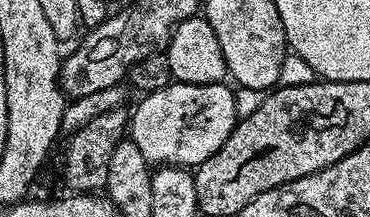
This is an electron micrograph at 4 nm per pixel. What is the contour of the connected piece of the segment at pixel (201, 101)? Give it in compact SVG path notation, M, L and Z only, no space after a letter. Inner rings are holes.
M171 82L164 90L145 93L128 120L128 136L144 154L150 166L197 166L212 157L224 146L238 125L237 104L234 101L235 89L229 83L212 85L190 85Z

